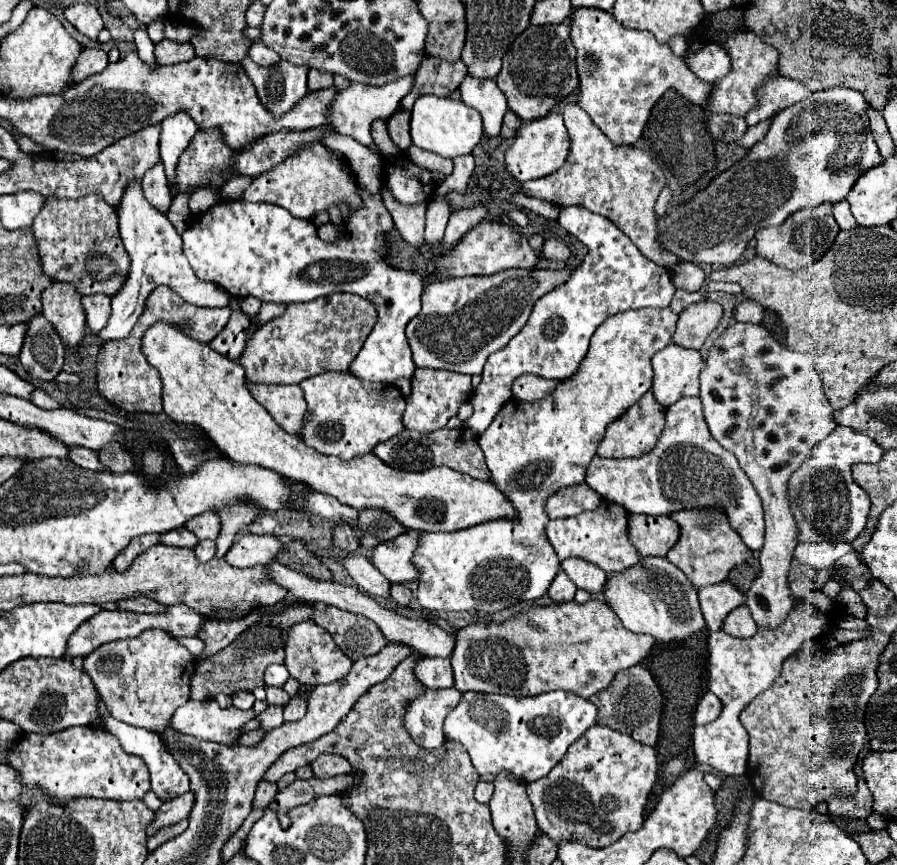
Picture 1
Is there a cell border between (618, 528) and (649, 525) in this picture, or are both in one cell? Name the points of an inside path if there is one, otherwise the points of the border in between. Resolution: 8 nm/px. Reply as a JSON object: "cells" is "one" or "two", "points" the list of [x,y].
{"cells":"two","points":[[629,515],[629,539],[630,542],[632,542],[632,544],[636,547],[636,550],[640,553],[641,557]]}

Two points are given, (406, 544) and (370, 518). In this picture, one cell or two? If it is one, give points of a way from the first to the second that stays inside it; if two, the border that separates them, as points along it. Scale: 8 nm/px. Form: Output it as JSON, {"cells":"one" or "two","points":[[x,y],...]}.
{"cells":"two","points":[[373,550],[376,546],[379,546],[380,544],[387,542],[388,540],[393,540],[394,538],[397,538],[398,536],[405,534],[407,531]]}

